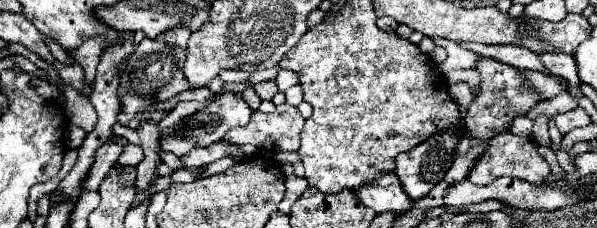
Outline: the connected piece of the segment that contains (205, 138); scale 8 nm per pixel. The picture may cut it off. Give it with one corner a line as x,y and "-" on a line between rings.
223,93
219,95
209,107
205,107
203,111
197,111
193,113
191,117
187,119
181,119
179,123
175,123
173,127
169,127
163,135
161,135
161,151
169,151
169,153
175,153
177,157
185,157
191,149
195,147
205,147
205,145
211,145
219,139
223,139
233,127
237,125
247,125
249,123
249,117
251,117
251,107
243,101
241,95
235,95
235,93

